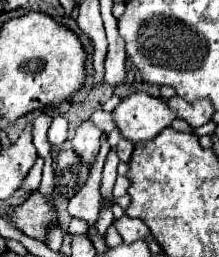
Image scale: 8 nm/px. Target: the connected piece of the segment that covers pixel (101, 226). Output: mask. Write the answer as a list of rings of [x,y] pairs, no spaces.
[[[101,206],[101,210],[99,210],[99,220],[97,220],[97,224],[95,224],[97,232],[103,236],[103,234],[105,234],[105,230],[107,230],[111,224],[113,224],[113,214],[111,214],[111,208]]]

